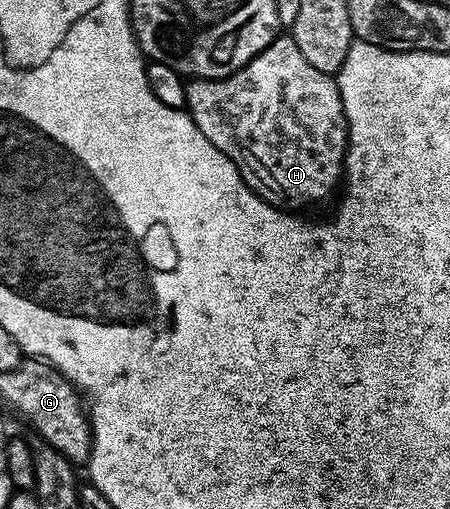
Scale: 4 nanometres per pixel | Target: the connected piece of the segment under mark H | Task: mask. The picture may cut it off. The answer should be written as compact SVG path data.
M280 34L261 54L220 80L186 81L186 111L193 122L239 167L241 178L265 202L284 210L311 208L331 196L345 172L347 158L347 115L338 83L328 73L309 66L290 34Z

